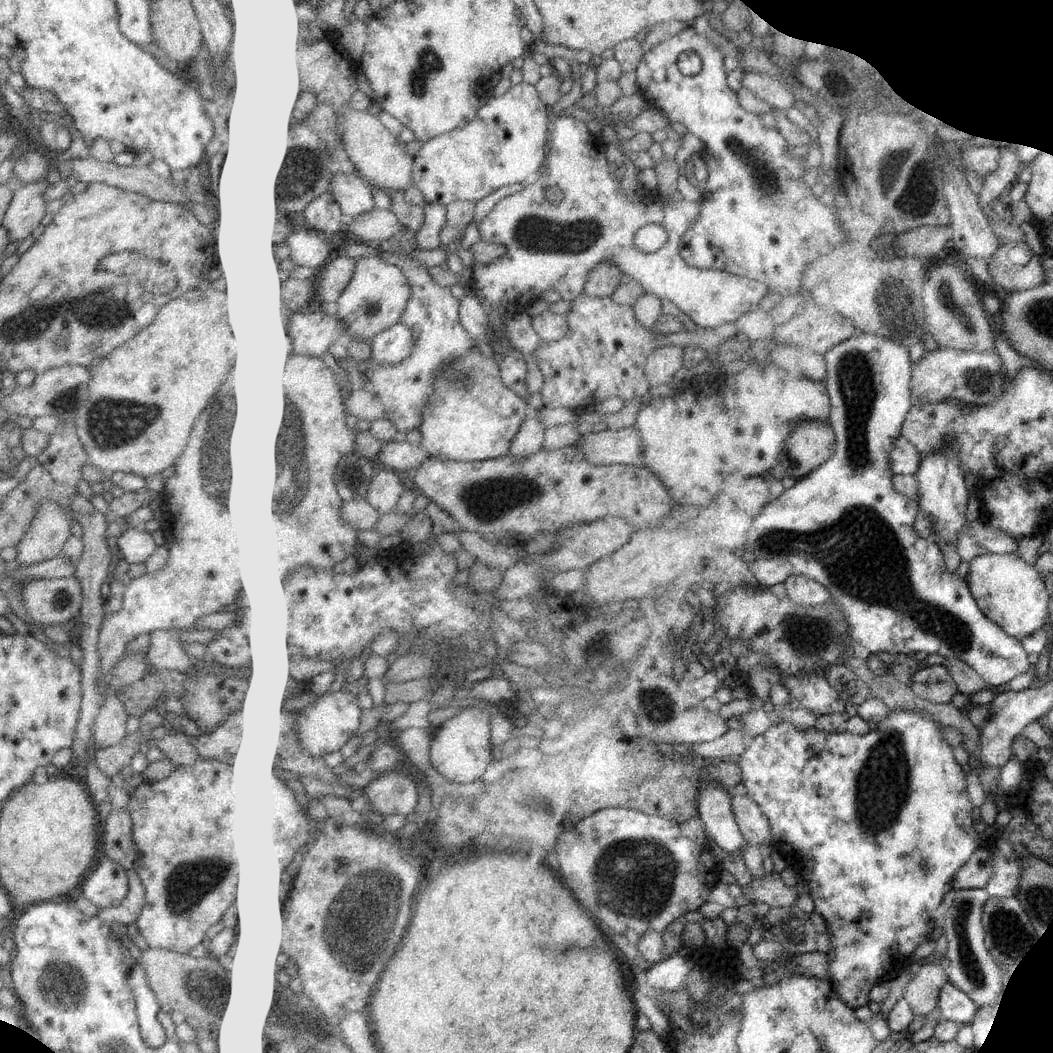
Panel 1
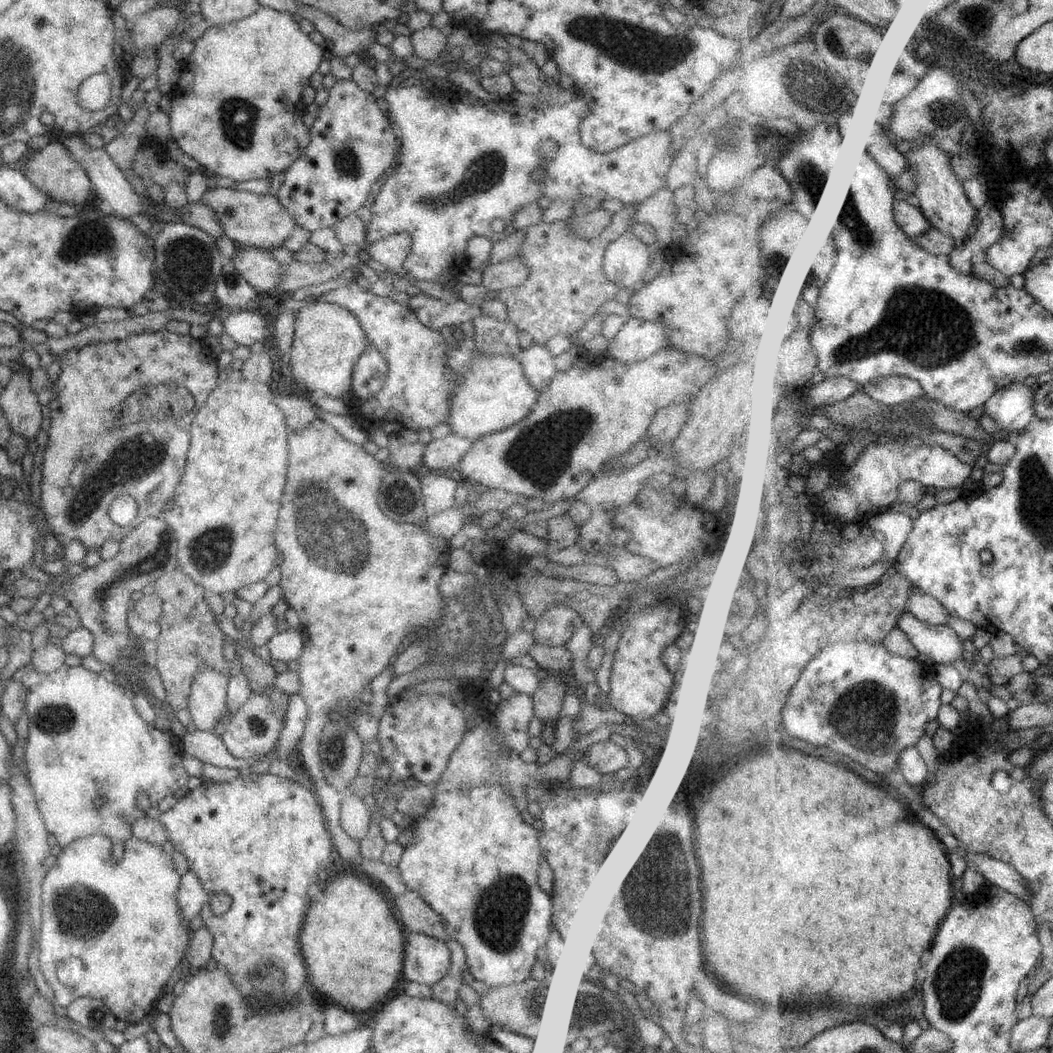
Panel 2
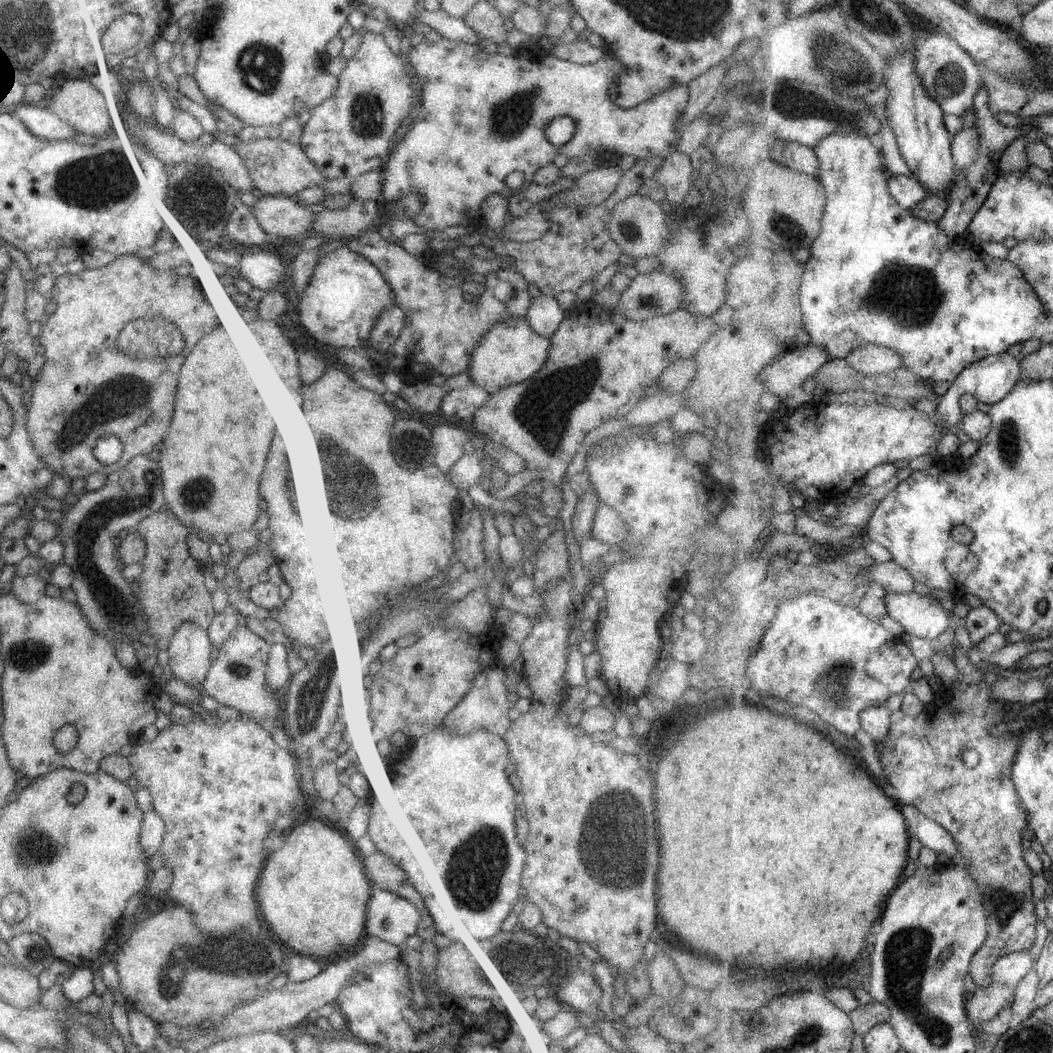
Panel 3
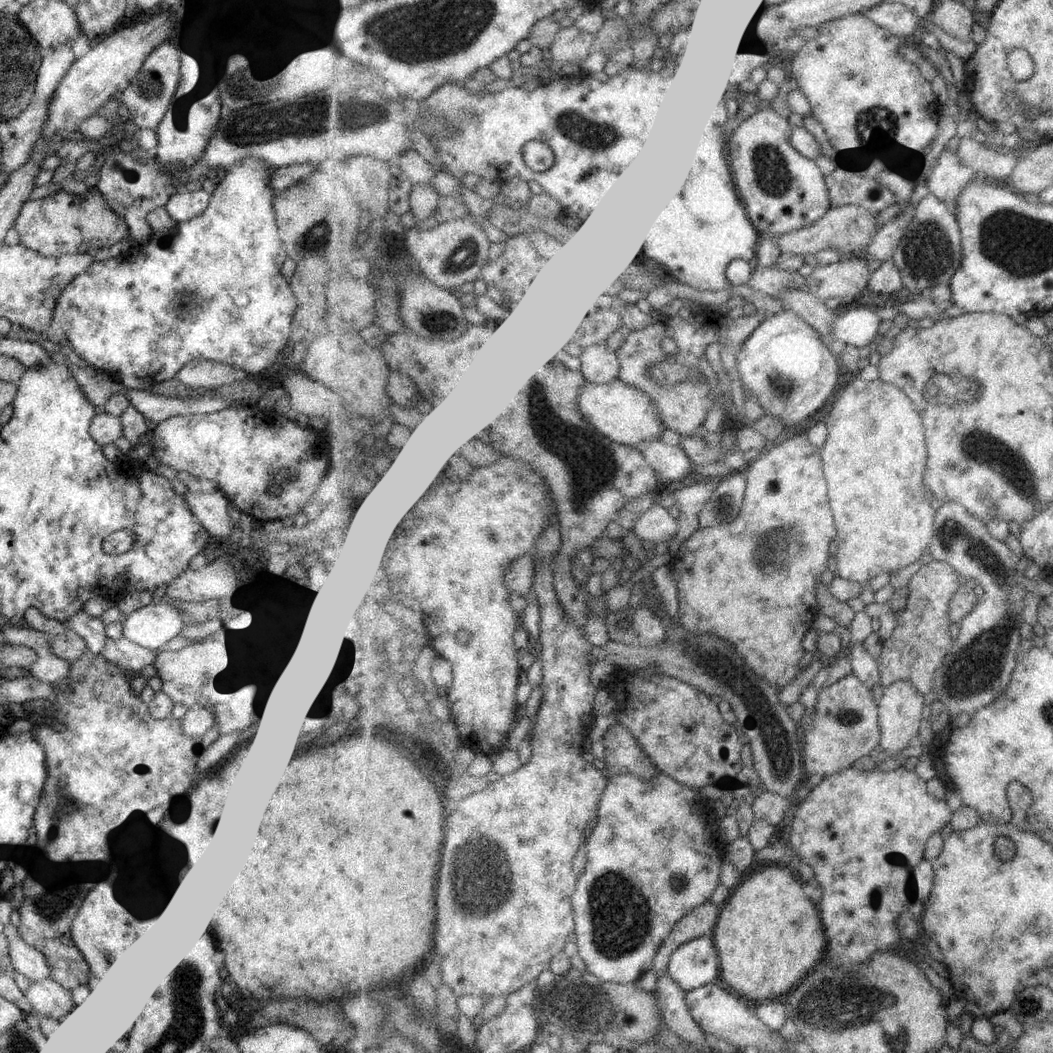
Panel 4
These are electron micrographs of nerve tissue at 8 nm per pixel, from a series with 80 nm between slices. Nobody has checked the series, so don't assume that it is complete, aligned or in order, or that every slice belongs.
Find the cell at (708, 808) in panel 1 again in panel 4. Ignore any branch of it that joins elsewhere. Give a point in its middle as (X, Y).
(153, 626)

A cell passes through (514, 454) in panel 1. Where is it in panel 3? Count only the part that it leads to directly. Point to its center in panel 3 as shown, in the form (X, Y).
(543, 315)

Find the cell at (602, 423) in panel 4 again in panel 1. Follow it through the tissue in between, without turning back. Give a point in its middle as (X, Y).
(468, 415)

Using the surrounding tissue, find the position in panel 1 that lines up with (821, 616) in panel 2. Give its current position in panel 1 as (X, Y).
(643, 763)

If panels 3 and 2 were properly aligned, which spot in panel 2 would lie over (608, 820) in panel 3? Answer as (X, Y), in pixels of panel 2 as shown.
(652, 866)

